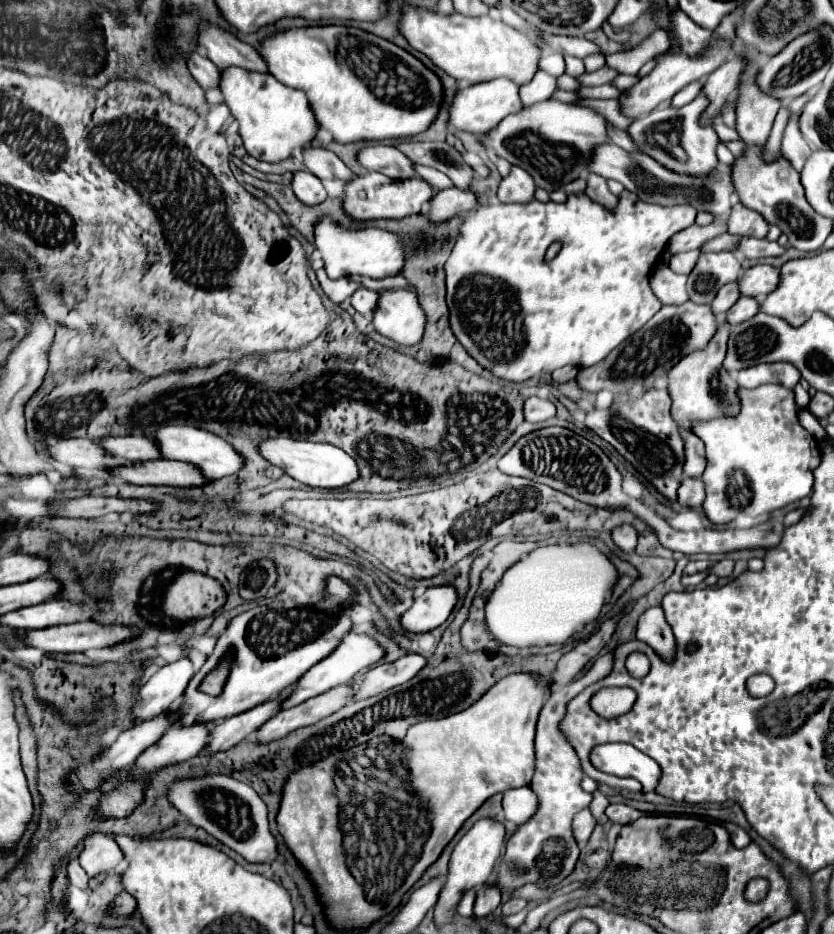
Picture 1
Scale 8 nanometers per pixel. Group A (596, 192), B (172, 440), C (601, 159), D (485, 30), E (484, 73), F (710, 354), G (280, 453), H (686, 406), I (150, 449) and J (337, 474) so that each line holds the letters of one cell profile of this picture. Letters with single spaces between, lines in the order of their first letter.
A
B
C
D E
F H
G J
I

